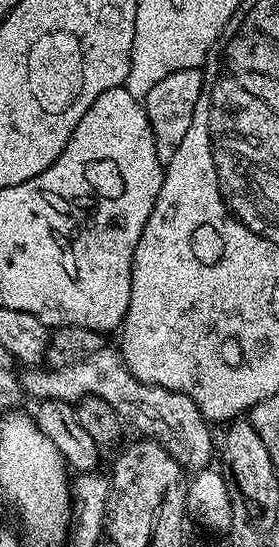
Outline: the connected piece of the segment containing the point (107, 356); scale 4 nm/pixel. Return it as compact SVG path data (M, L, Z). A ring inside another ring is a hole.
M105 345L85 361L69 365L60 371L31 365L22 372L21 387L35 398L35 401L56 399L72 405L90 395L101 397L118 413L124 424L132 423L140 436L160 443L184 469L203 469L211 459L211 431L208 420L197 409L189 397L176 391L142 383L123 363L123 357L114 346Z

